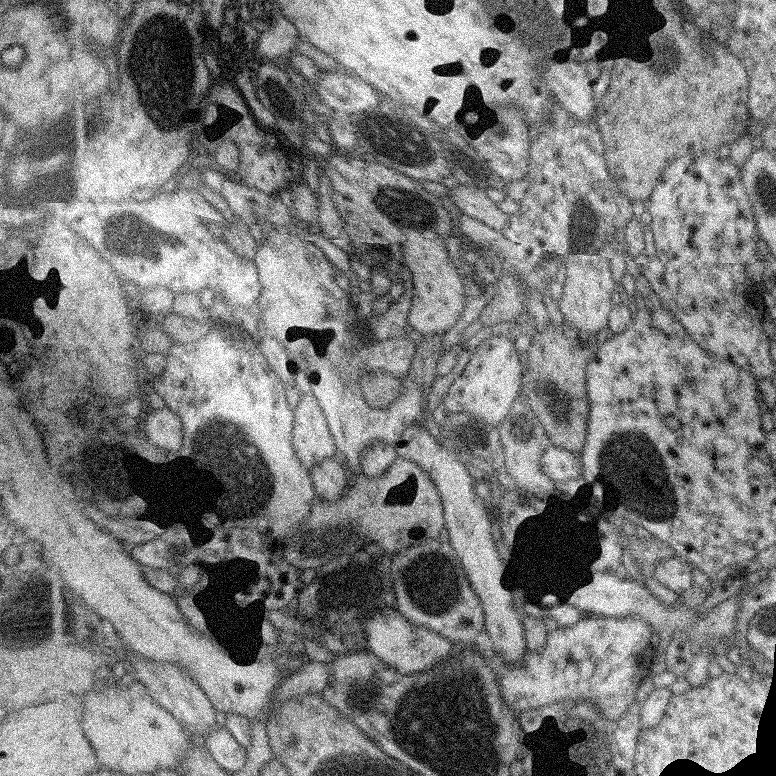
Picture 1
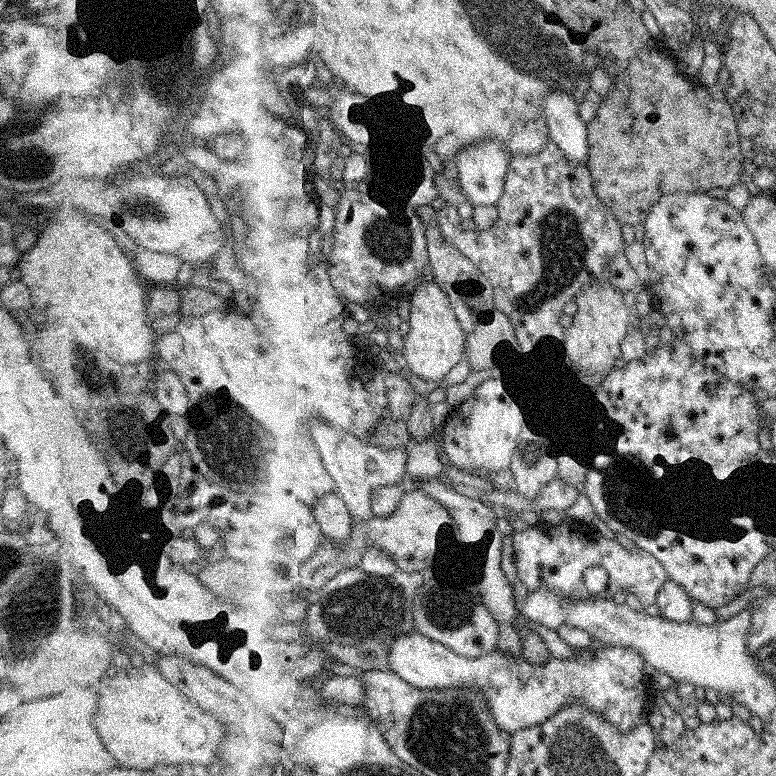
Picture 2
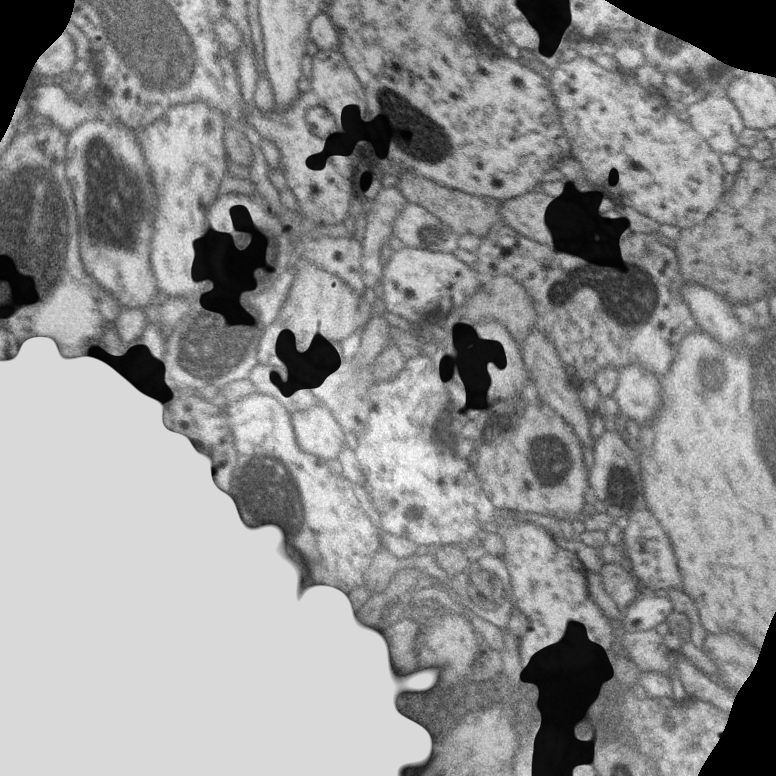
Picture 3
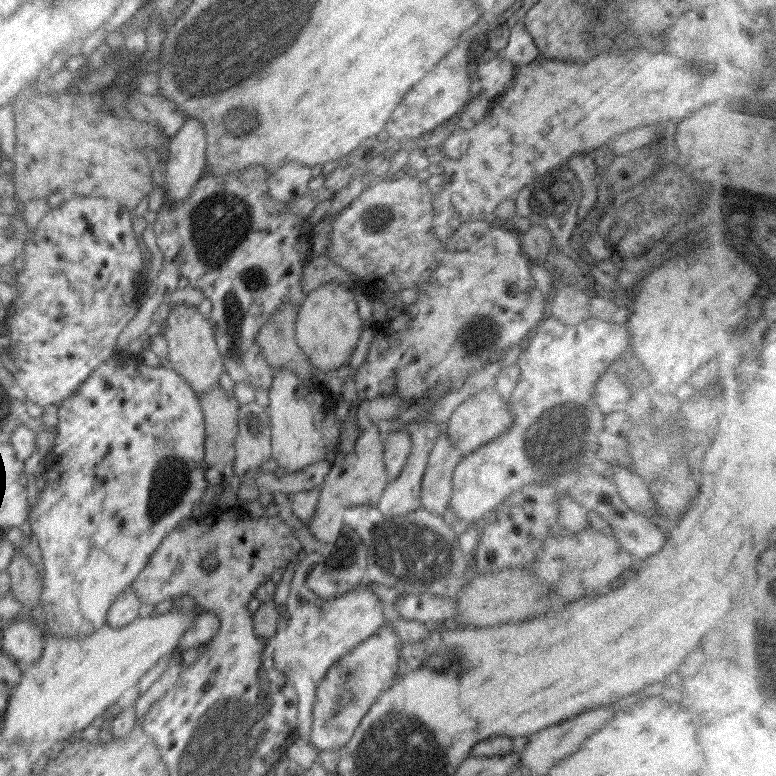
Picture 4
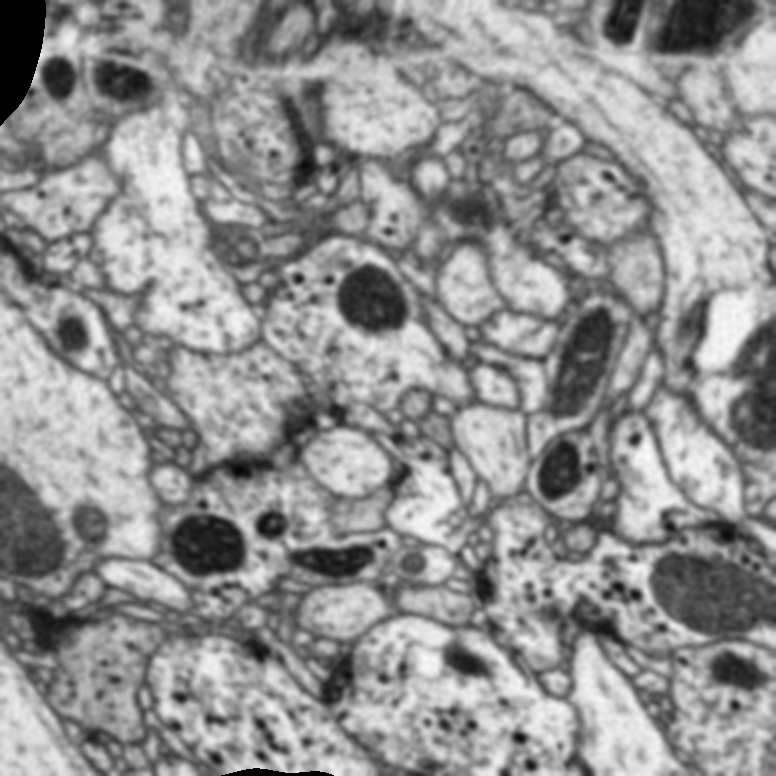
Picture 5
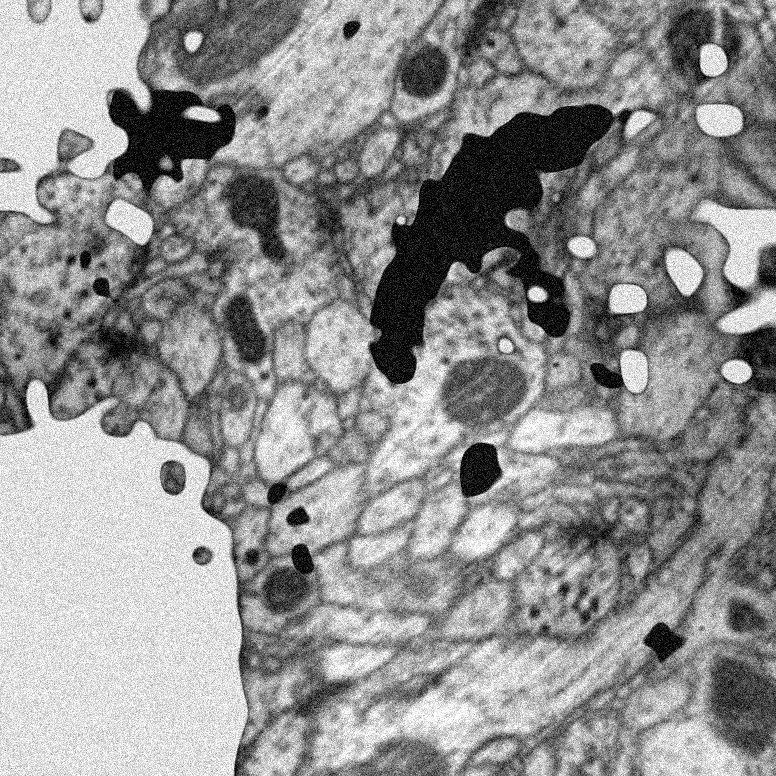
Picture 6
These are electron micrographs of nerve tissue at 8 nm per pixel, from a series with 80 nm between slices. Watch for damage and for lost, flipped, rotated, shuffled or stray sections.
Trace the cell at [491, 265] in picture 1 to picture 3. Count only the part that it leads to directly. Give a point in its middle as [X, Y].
[550, 378]

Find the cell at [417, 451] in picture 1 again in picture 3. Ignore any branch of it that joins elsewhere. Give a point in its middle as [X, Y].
[342, 256]

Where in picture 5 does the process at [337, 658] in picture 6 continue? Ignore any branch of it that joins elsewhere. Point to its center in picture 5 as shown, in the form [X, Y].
[648, 382]

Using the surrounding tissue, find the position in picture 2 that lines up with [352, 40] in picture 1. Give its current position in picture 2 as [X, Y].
[375, 67]

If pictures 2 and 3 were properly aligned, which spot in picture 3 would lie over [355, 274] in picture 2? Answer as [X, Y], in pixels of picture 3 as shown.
[504, 478]

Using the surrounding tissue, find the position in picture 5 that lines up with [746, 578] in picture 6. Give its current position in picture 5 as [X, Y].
[585, 24]

